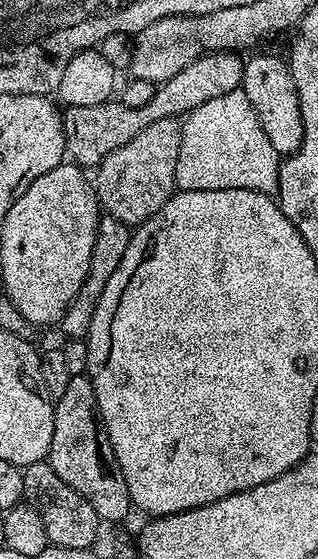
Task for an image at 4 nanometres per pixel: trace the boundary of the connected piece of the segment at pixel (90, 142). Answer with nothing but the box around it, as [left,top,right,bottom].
[63,53,242,169]

